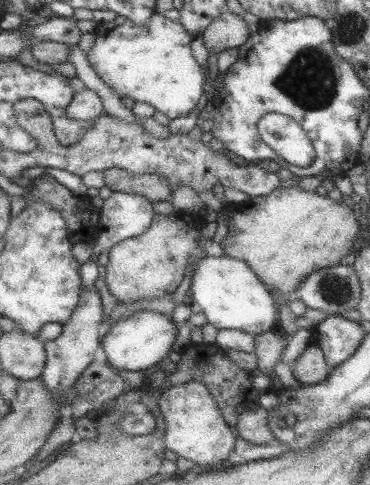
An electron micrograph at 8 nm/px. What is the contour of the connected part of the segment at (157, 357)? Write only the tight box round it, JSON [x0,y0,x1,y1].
[99,309,178,371]

